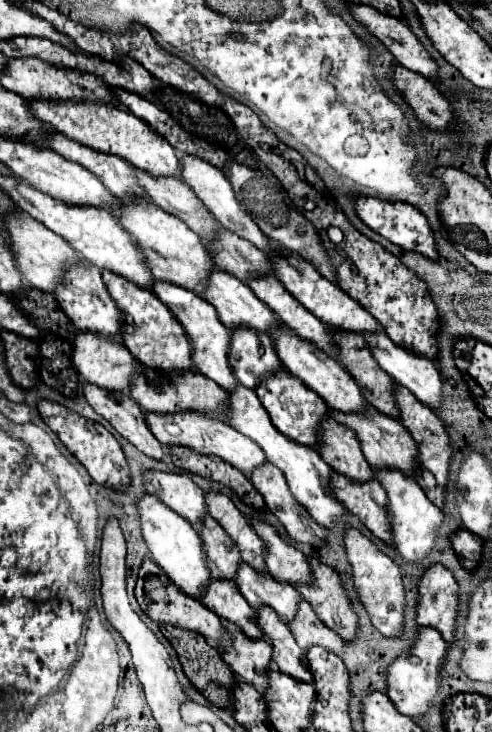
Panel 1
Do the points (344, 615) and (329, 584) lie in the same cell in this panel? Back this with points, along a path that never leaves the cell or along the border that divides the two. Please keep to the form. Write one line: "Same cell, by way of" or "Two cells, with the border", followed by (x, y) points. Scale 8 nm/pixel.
Same cell, by way of (342, 607)

